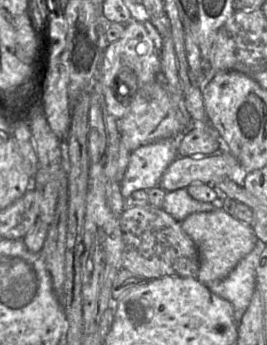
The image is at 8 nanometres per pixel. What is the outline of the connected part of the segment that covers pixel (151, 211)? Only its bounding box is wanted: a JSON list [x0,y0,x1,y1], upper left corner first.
[120,204,199,280]

